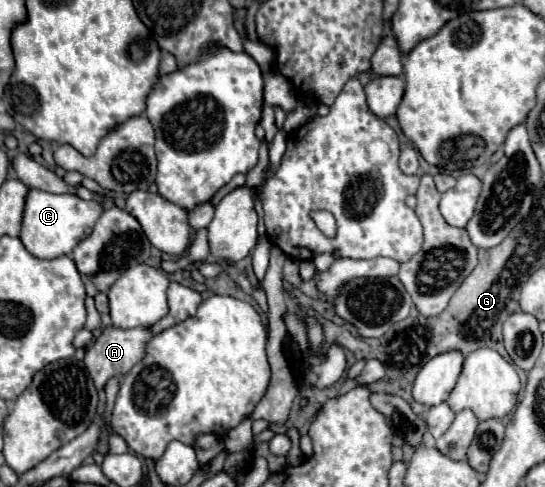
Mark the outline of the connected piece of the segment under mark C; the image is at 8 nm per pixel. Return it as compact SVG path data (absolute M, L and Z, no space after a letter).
M30 189L24 205L24 219L20 241L38 259L56 259L70 255L72 249L92 233L94 223L102 215L102 205L96 201L84 201L78 195L52 195L46 191Z

